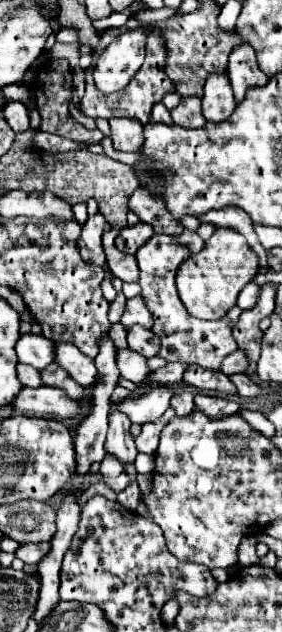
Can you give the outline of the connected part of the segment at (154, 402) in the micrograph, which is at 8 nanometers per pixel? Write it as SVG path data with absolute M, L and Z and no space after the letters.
M154 386L146 396L142 396L142 398L126 398L120 404L116 404L116 408L122 414L126 414L132 424L140 424L142 426L146 422L158 420L164 414L172 394L174 392L170 388Z

